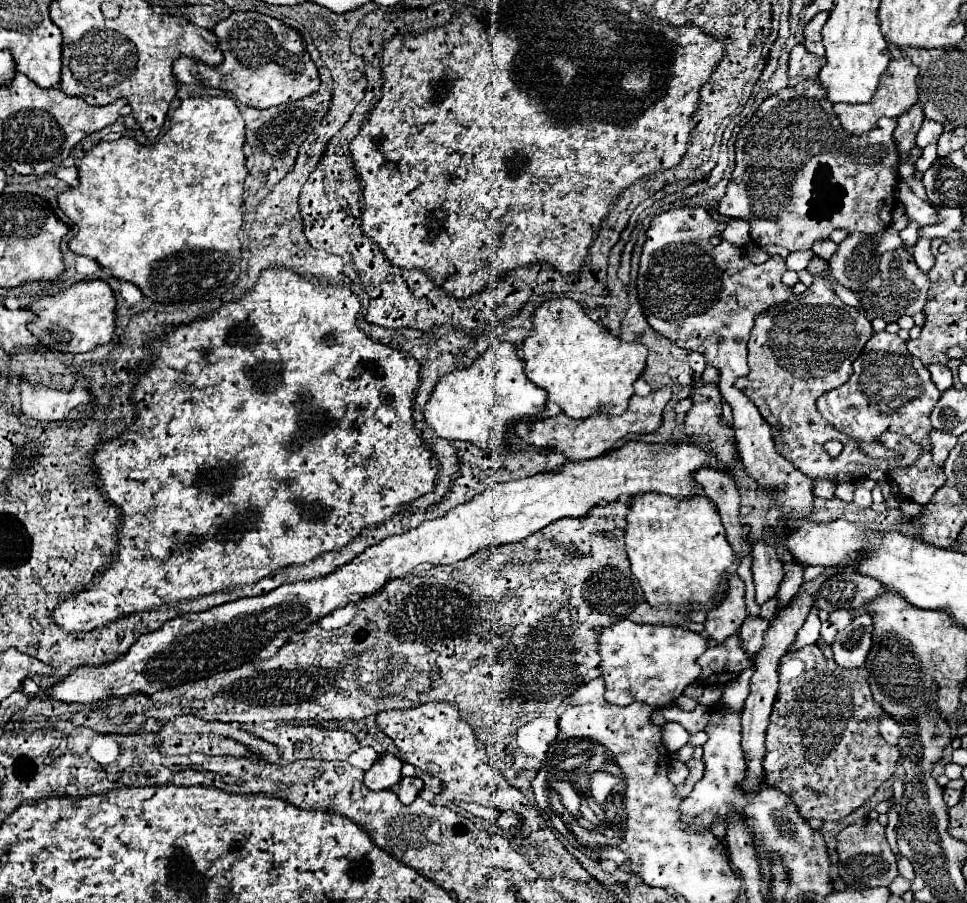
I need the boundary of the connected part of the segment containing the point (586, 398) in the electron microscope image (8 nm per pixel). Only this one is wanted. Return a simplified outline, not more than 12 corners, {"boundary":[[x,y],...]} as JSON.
{"boundary":[[574,299],[532,311],[526,377],[570,419],[622,415],[646,347]]}

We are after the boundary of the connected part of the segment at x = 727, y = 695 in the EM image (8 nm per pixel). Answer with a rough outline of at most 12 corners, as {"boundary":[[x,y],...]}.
{"boundary":[[754,667],[722,687],[722,701],[734,711],[742,709],[750,691]]}

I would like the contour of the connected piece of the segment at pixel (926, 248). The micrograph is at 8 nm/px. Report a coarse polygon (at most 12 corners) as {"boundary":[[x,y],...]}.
{"boundary":[[918,239],[912,249],[916,265],[928,273],[934,265],[930,241]]}

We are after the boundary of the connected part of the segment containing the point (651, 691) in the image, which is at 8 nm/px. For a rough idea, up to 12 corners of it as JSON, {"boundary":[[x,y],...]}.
{"boundary":[[674,625],[602,629],[606,701],[672,705],[706,637]]}

